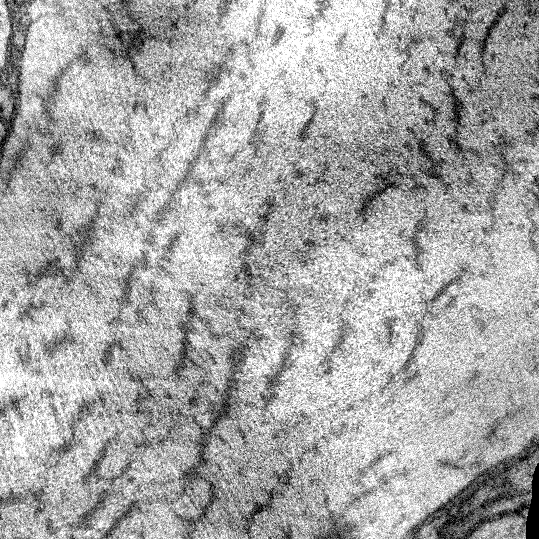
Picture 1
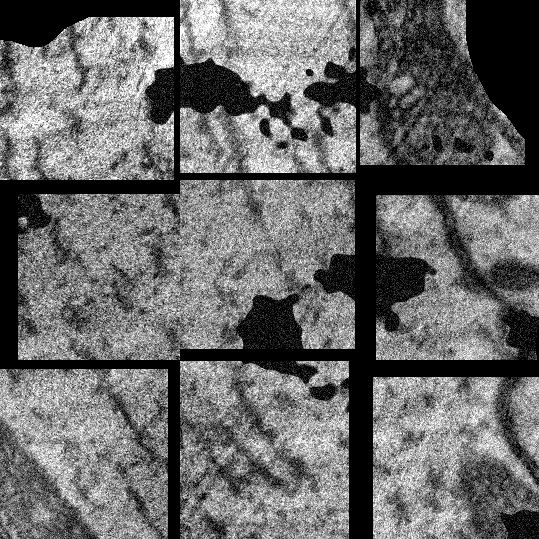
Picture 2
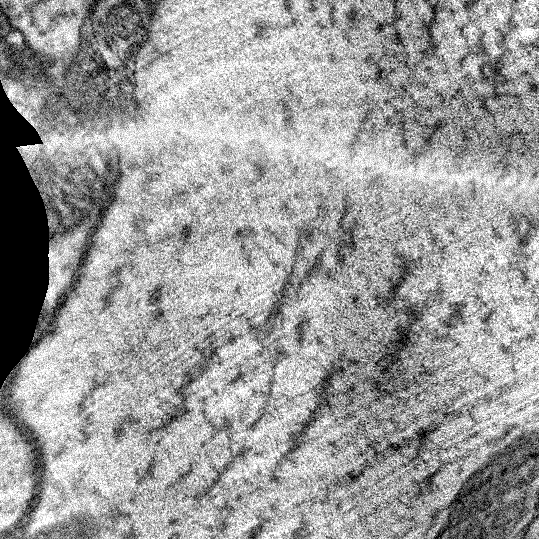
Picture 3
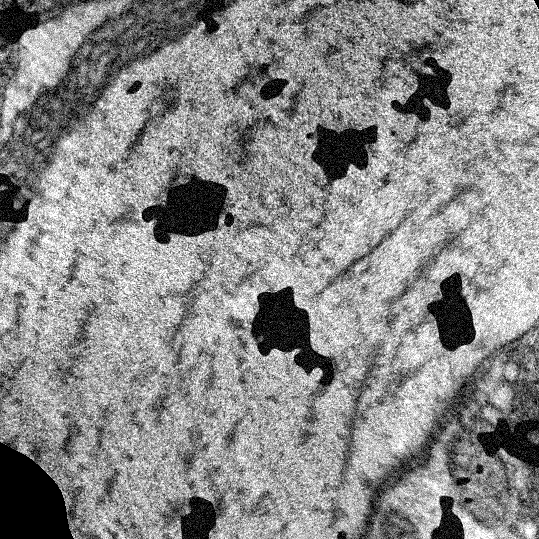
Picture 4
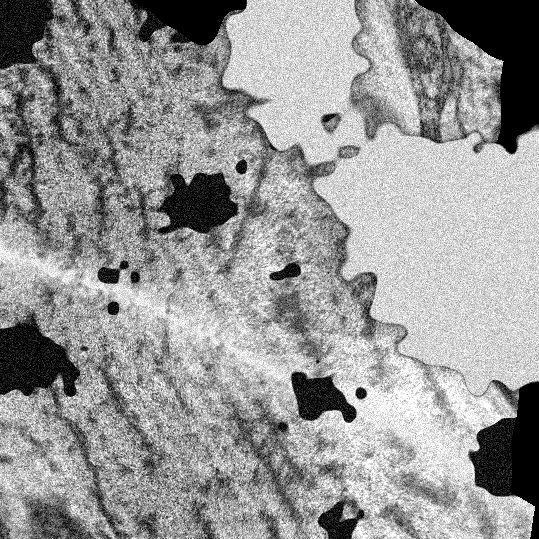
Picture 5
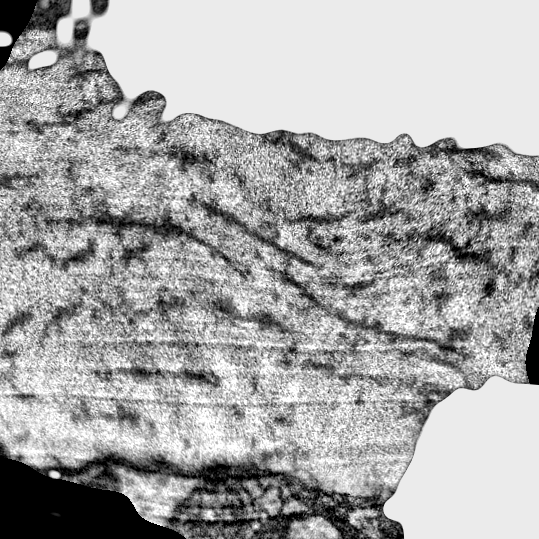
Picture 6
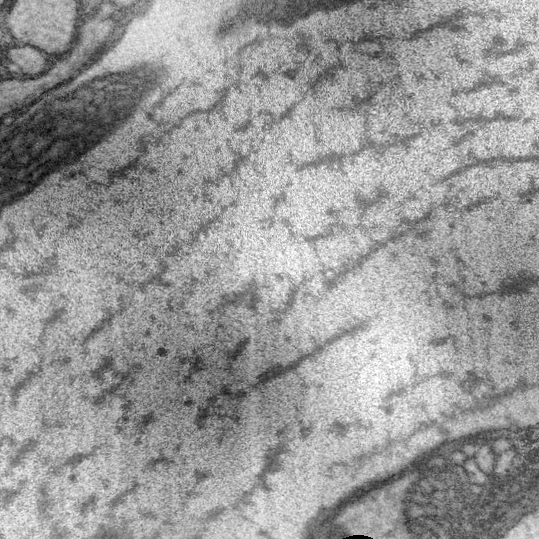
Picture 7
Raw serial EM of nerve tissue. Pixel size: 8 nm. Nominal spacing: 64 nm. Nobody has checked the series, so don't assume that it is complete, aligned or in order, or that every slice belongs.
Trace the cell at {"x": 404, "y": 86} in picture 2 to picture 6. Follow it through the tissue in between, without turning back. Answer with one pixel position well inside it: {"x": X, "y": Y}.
{"x": 270, "y": 500}

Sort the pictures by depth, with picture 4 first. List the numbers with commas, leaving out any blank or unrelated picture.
4, 2, 7, 3, 6, 5, 1

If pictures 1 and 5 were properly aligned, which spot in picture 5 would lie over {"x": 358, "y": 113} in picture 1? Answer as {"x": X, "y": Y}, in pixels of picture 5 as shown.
{"x": 91, "y": 130}

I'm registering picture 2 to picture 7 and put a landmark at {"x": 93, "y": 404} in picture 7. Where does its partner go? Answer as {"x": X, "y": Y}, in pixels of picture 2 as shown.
{"x": 334, "y": 507}

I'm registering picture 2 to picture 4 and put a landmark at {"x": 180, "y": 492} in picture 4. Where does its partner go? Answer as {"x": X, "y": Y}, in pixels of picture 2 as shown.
{"x": 380, "y": 465}

